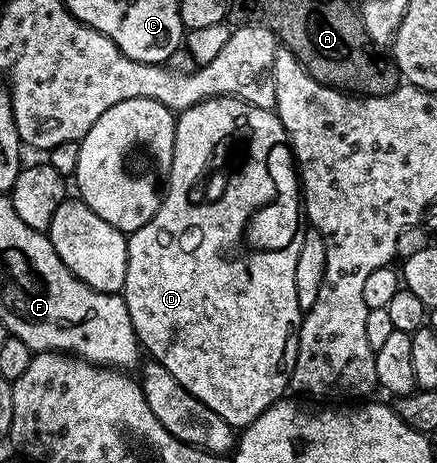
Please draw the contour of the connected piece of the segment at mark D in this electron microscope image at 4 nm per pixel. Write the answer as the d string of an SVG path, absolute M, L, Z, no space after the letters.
M207 98L204 102L180 111L176 115L175 152L167 185L163 190L161 206L155 216L143 228L128 235L127 276L123 297L127 312L131 312L131 324L137 333L137 341L147 351L152 361L163 364L187 392L191 392L207 408L219 412L234 428L244 428L257 419L269 406L274 406L281 394L291 386L293 365L297 359L297 333L301 330L303 311L295 296L295 263L299 261L299 248L307 229L303 221L303 195L299 185L299 171L295 165L289 137L273 110L264 110L239 98Z

